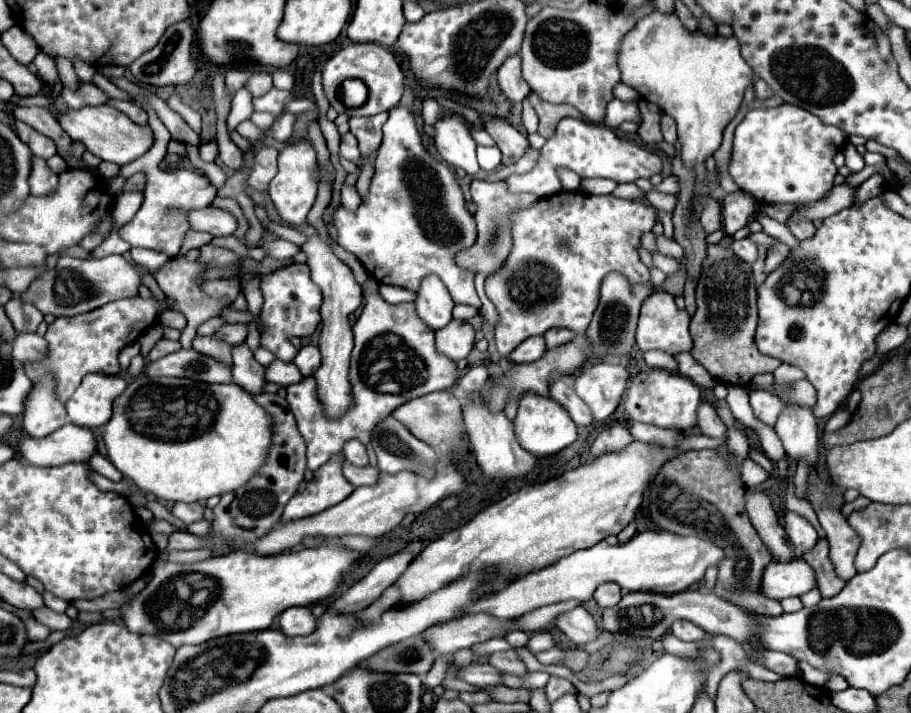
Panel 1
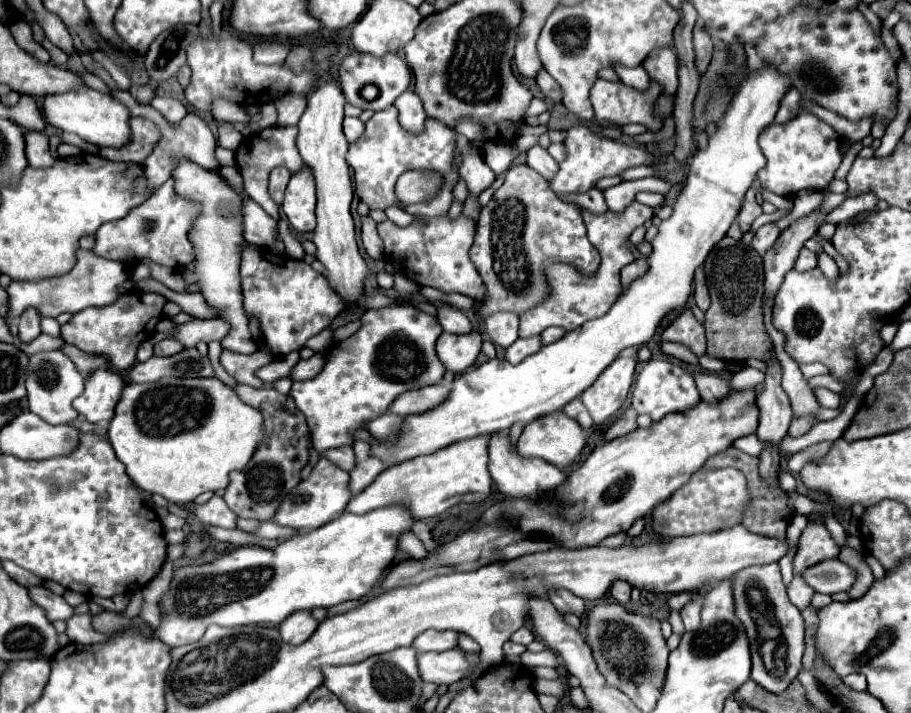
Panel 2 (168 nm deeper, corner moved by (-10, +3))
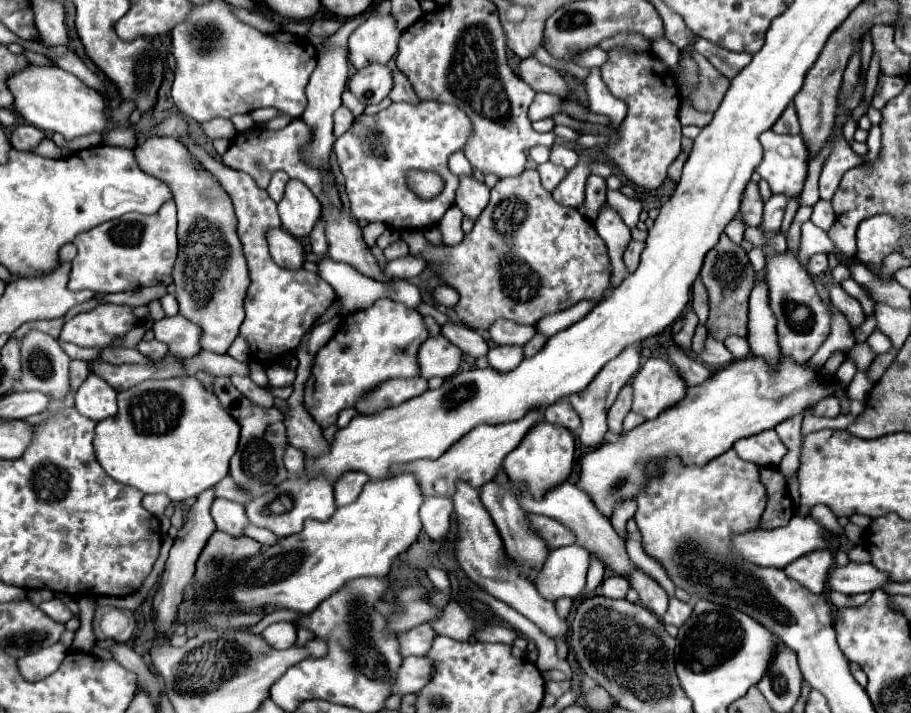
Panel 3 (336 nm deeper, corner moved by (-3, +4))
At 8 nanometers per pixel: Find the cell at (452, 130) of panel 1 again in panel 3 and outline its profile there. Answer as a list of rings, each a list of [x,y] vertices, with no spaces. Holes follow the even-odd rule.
[[[460,178],[460,188],[456,192],[456,206],[470,220],[478,220],[482,210],[490,200],[490,190],[476,178]]]

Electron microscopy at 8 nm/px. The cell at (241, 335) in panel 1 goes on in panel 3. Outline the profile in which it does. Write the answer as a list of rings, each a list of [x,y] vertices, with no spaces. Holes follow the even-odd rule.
[[[180,314],[154,322],[152,330],[156,334],[156,340],[164,342],[170,352],[178,356],[188,358],[200,350],[200,328],[190,320],[184,320],[184,316]]]

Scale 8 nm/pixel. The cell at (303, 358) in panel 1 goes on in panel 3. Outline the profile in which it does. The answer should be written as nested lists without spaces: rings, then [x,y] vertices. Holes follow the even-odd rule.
[[[274,364],[266,370],[268,374],[268,382],[272,388],[282,388],[282,386],[290,386],[296,378],[296,372],[286,368],[286,366],[280,366],[280,364]]]

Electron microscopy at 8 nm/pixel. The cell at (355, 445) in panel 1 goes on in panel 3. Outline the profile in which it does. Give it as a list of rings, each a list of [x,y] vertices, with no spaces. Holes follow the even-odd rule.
[[[348,472],[344,474],[336,484],[334,484],[334,498],[336,498],[336,506],[346,506],[350,502],[354,502],[360,492],[362,486],[368,482],[368,476],[362,472]]]

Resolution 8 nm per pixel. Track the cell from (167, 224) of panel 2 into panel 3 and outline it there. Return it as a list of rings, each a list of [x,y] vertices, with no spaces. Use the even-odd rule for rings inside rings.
[[[166,202],[156,214],[128,214],[118,220],[104,222],[74,238],[76,258],[72,260],[70,290],[92,290],[94,294],[134,292],[146,286],[172,284],[172,266],[178,252],[176,240],[176,206]]]

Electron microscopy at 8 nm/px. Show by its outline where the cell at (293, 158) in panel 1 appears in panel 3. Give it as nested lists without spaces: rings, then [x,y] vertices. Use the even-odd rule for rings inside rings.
[[[300,180],[286,184],[284,198],[278,202],[278,214],[282,228],[294,238],[306,238],[322,214],[318,198]]]

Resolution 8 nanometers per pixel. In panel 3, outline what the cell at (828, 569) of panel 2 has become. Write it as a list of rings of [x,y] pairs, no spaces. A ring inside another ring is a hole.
[[[854,564],[848,566],[834,566],[828,576],[830,590],[842,594],[860,594],[860,592],[874,592],[888,584],[886,572],[878,572],[872,564]]]

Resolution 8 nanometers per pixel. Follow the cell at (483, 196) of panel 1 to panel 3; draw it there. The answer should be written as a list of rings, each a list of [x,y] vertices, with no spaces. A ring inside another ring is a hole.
[[[524,170],[516,178],[502,178],[492,188],[492,198],[474,224],[474,230],[466,234],[458,246],[432,246],[422,232],[402,232],[402,240],[408,242],[412,256],[424,258],[428,268],[460,294],[454,310],[462,324],[474,330],[488,330],[498,318],[536,326],[540,318],[566,310],[580,300],[600,300],[612,286],[612,266],[604,240],[598,238],[592,222],[576,208],[558,204],[552,194],[542,188],[536,170]]]

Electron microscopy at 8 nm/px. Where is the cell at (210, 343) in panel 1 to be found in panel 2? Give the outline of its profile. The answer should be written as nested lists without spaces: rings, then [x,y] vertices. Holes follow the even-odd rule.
[[[229,349],[221,351],[221,365],[225,367],[225,371],[235,377],[239,383],[251,385],[251,387],[263,387],[263,381],[257,379],[255,371],[263,365],[267,365],[269,361],[273,361],[273,357],[269,357],[263,351],[257,351],[253,355],[241,355],[241,353],[233,353]]]

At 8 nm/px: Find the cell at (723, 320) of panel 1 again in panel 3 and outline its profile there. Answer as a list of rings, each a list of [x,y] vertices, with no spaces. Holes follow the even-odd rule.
[[[726,234],[720,236],[720,242],[706,254],[700,278],[710,294],[710,318],[708,330],[718,338],[724,340],[730,334],[746,336],[748,332],[748,296],[754,286],[754,270],[746,252],[732,244]]]

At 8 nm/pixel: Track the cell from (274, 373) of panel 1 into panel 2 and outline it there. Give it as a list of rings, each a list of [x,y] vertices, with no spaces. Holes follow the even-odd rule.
[[[293,351],[293,353],[285,355],[285,357],[277,357],[269,365],[261,367],[257,371],[257,377],[261,377],[263,383],[275,383],[275,381],[279,381],[283,377],[289,377],[289,373],[293,371],[293,365],[297,365],[297,361],[299,361],[297,351]]]

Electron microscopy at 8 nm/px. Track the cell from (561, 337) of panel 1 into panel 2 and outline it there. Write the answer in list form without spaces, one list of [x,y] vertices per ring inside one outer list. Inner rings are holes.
[[[549,327],[549,329],[545,329],[545,331],[541,333],[541,341],[543,341],[543,345],[549,345],[549,343],[553,343],[553,341],[559,341],[565,333],[567,333],[565,329],[559,329],[559,327]]]

